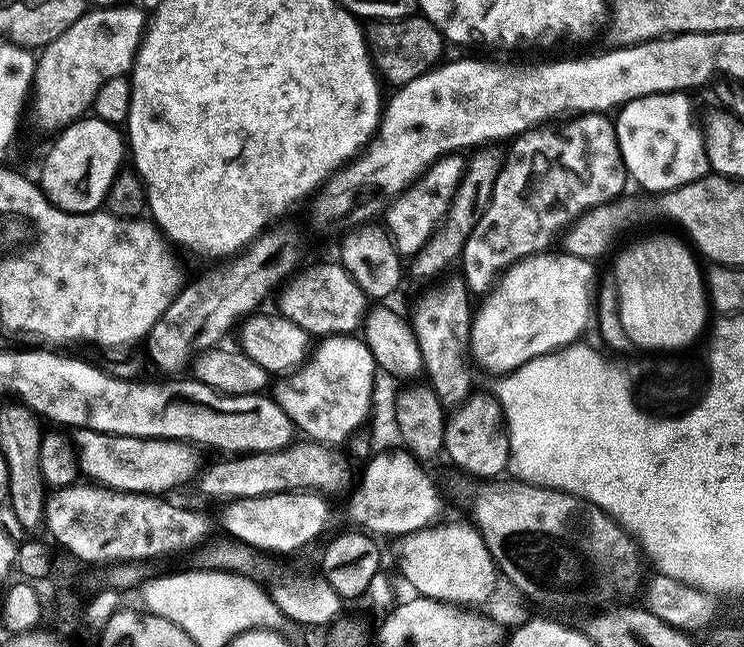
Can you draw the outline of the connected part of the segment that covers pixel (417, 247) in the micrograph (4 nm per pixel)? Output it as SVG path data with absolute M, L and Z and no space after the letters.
M460 154L444 156L436 160L407 190L387 205L389 208L386 227L401 257L415 257L416 253L422 250L425 242L431 238L432 233L440 227L464 177L465 163L465 157Z

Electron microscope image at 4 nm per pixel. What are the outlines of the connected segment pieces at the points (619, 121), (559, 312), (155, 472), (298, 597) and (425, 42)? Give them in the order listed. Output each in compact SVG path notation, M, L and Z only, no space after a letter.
M659 92L653 96L643 96L629 100L619 109L615 117L616 136L620 139L620 151L623 154L629 177L637 180L648 194L674 192L690 182L709 175L708 152L704 148L704 133L698 127L698 120L692 117L692 104L683 92Z
M552 254L527 256L525 260L511 264L481 299L485 300L475 309L470 333L470 356L475 367L477 364L488 372L511 374L534 358L554 352L558 348L567 348L569 344L579 341L580 331L587 324L589 327L590 313L594 308L593 261L567 254L548 255Z
M83 429L77 435L79 467L91 481L119 492L145 492L163 495L186 483L200 470L196 457L182 450L178 440L146 439L141 436L122 436Z
M231 538L223 539L218 541L217 544L205 543L199 549L199 552L201 552L198 564L201 569L226 569L251 574L253 577L259 578L270 589L272 601L276 604L278 610L293 625L294 623L309 624L312 628L321 627L323 629L341 615L340 604L342 604L342 598L336 593L334 586L330 586L330 582L324 580L323 575L299 576L298 573L291 572L288 568L279 568L272 561L275 559L261 554L248 544L242 544L240 541Z
M423 14L403 16L391 22L376 22L370 28L370 55L375 71L392 86L403 86L406 82L414 82L422 74L441 63L440 55L444 52L446 41L444 33Z

